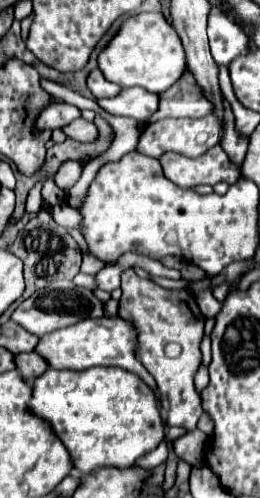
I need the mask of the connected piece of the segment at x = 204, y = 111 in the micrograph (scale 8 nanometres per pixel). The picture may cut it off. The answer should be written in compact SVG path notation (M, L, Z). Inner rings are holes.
M185 68L183 76L165 92L159 92L159 108L147 124L163 118L203 118L215 110L213 102L207 102L205 92L195 82L195 76Z

